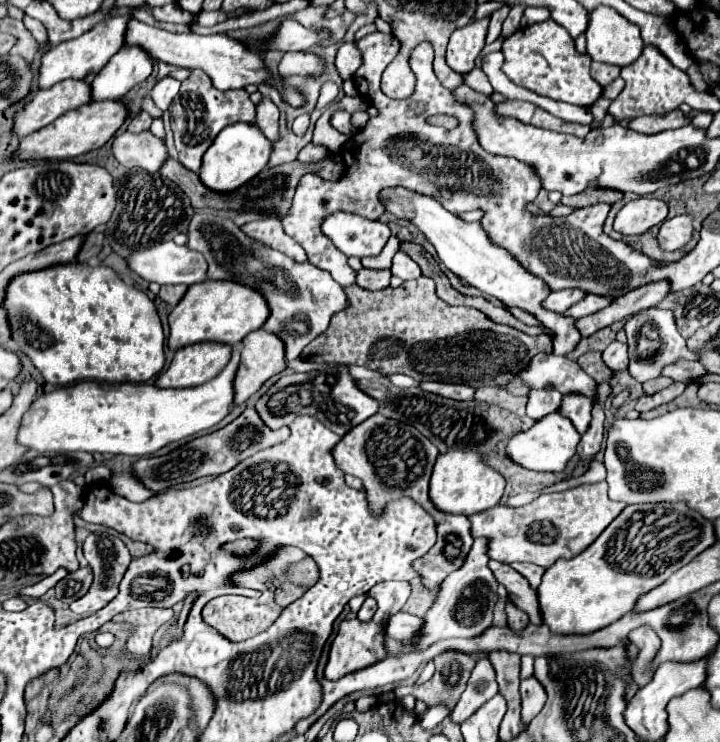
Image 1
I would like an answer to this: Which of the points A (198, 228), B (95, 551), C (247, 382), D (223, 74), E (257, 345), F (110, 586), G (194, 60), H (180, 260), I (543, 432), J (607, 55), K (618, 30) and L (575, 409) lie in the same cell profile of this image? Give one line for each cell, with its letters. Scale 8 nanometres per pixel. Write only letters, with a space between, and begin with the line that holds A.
A
B F
C E
D G
H
I
J K
L

